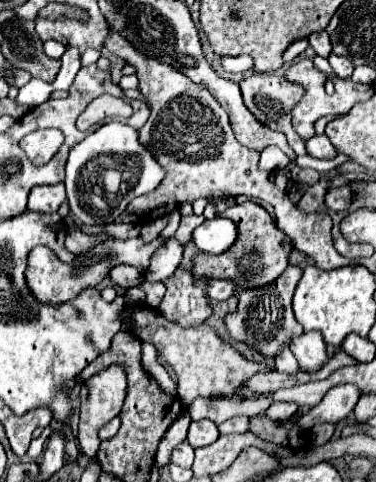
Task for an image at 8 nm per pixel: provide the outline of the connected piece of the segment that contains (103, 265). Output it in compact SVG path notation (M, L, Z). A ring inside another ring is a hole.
M140 237L136 239L108 239L102 245L96 245L94 249L90 249L88 253L76 255L76 259L72 261L74 269L66 269L66 263L62 263L50 249L46 247L34 247L28 255L28 267L26 267L26 281L28 287L32 289L32 293L44 301L44 303L66 303L72 297L76 297L84 287L94 287L96 283L100 283L114 265L118 263L128 263L134 265L140 273L146 273L148 265L150 265L150 257L152 253L158 249L158 245L162 245L162 241L168 241L164 237L154 239L152 243L144 243Z

